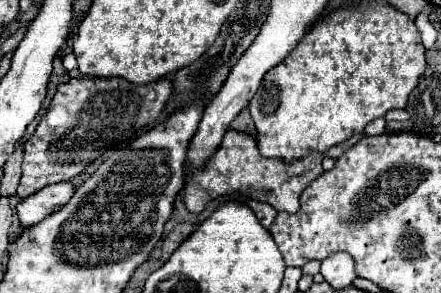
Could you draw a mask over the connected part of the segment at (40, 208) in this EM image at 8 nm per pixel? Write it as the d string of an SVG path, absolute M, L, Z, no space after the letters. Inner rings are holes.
M59 182L55 186L45 186L39 190L39 194L33 194L31 198L25 198L19 202L19 220L23 226L31 226L47 218L49 214L57 212L61 206L69 202L69 198L75 194L75 186L71 182Z

